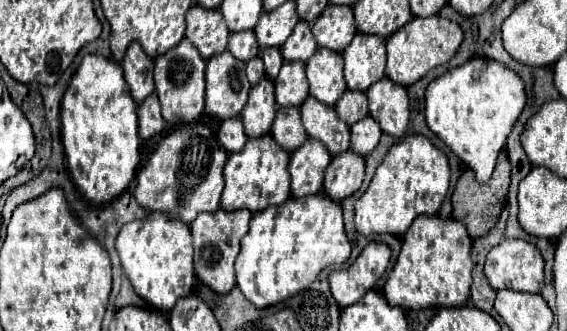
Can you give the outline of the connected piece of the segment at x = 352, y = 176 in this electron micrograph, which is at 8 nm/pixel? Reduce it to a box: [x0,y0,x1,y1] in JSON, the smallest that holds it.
[324,151,364,201]

